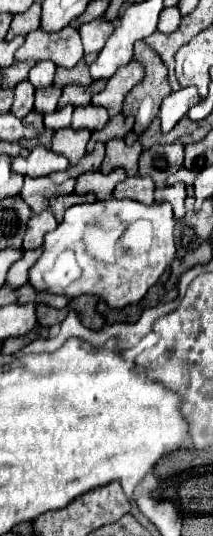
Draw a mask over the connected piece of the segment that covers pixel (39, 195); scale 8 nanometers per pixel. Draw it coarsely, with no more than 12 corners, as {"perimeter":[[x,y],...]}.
{"perimeter":[[25,177],[19,197],[41,213],[49,199],[73,193],[75,181],[55,185]]}

